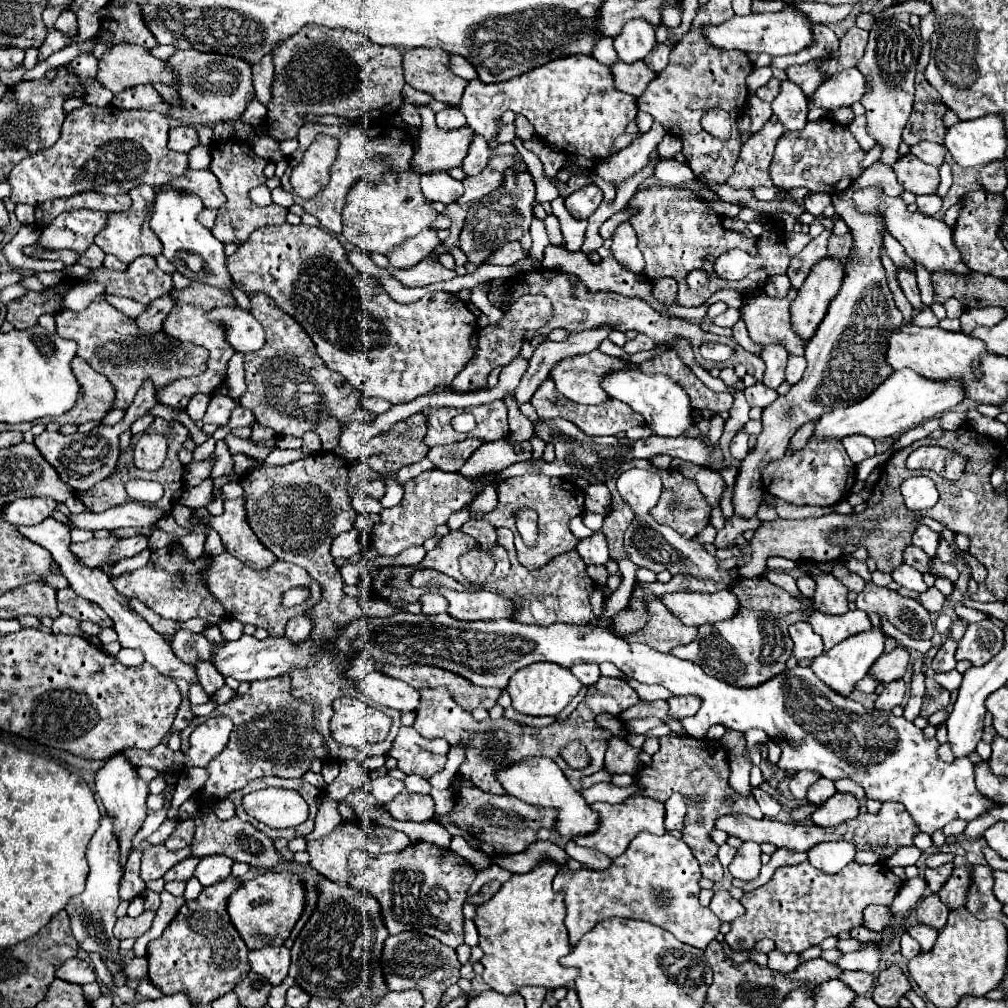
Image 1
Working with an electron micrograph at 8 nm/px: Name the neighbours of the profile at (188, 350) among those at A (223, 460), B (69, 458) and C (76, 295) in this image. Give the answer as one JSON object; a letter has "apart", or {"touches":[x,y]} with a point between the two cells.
{"A":"apart","B":{"touches":[139,389]},"C":{"touches":[85,307]}}

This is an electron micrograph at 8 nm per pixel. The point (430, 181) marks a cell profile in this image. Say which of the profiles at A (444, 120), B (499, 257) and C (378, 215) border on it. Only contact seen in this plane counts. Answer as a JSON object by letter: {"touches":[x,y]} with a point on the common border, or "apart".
{"A":"apart","B":"apart","C":{"touches":[422,191]}}

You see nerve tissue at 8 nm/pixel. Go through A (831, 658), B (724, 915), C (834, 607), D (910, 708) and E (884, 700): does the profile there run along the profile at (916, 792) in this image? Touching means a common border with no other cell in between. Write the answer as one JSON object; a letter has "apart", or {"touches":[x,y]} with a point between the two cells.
{"A":{"touches":[826,684]},"B":"apart","C":"apart","D":{"touches":[907,719]},"E":{"touches":[883,709]}}

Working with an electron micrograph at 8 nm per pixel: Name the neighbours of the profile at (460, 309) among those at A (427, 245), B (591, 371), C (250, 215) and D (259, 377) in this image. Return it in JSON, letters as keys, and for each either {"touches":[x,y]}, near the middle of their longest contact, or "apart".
{"A":"apart","B":"apart","C":{"touches":[258,228]},"D":{"touches":[312,340]}}

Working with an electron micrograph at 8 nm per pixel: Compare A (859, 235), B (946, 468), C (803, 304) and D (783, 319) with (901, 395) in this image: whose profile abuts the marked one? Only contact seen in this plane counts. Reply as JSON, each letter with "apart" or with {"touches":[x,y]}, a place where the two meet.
{"A":{"touches":[857,401]},"B":"apart","C":"apart","D":"apart"}

